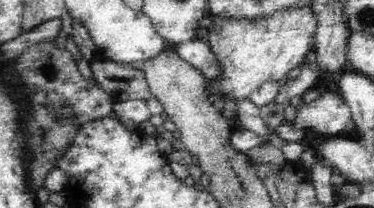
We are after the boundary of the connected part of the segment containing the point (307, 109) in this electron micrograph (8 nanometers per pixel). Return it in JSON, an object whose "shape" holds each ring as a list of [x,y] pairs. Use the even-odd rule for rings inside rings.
{"shape":[[[338,89],[324,90],[312,102],[300,102],[296,106],[296,120],[282,122],[276,129],[278,137],[288,142],[302,142],[303,131],[314,129],[336,137],[352,120],[347,101]]]}

